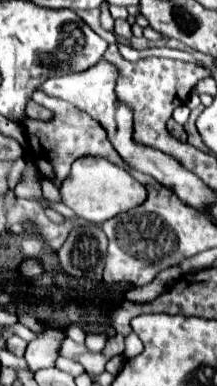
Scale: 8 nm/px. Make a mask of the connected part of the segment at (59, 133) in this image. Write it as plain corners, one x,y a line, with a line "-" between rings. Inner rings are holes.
35,91
33,97
41,97
41,105
49,111
55,113
55,117
51,121
35,121
35,119
25,119
23,127
27,131
27,137
31,141
31,145
35,147
35,137
41,145
41,155
51,163
51,181
55,187
61,187
63,179
69,175
69,169
73,165
75,159
91,155
91,157
103,157
119,167
123,167
123,159
117,155
117,151
113,149
113,145
109,143
107,135
103,133
103,127
87,113
79,111
77,107
71,107
67,101
61,101
57,97
47,95
45,91
-
57,159
59,159
59,175
57,175

